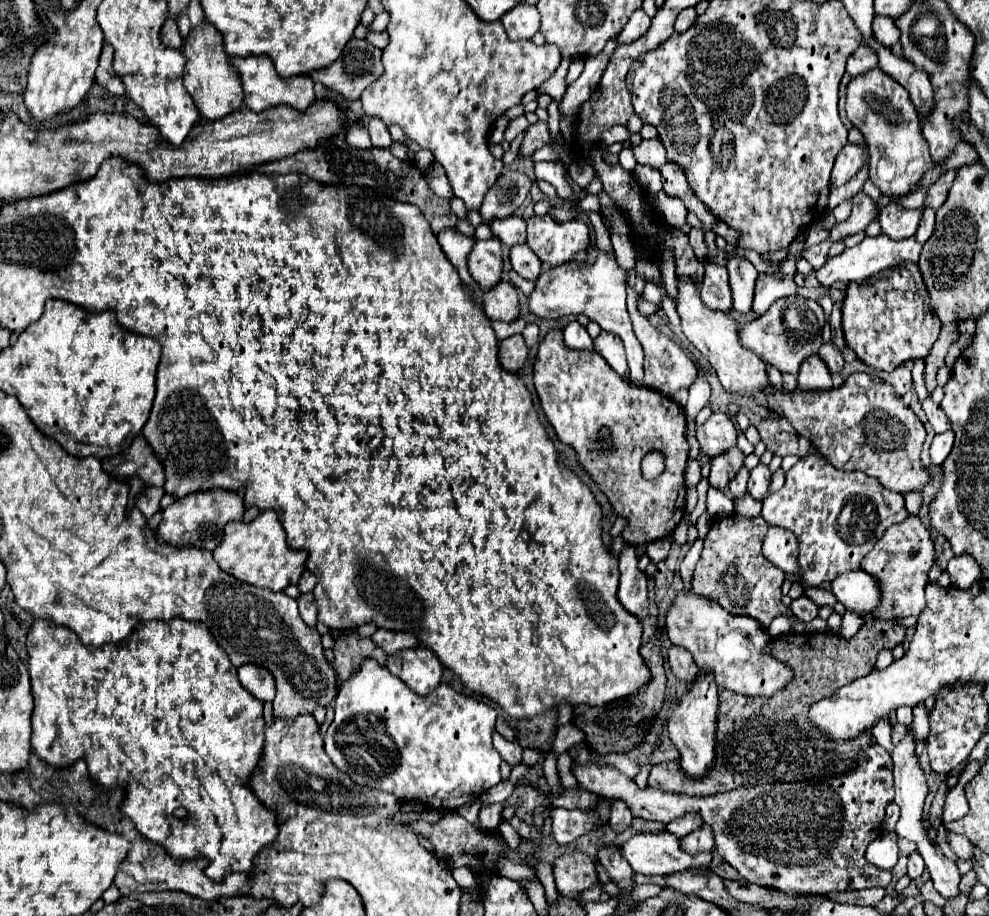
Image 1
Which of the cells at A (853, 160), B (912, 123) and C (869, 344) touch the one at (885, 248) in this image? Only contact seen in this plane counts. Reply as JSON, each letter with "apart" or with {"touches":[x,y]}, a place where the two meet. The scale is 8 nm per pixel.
{"A":"apart","B":"apart","C":{"touches":[865,280]}}

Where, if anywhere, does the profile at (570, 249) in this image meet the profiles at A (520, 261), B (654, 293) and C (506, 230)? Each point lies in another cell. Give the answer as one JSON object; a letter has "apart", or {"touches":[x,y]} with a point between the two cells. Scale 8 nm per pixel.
{"A":{"touches":[534,253]},"B":"apart","C":{"touches":[525,231]}}

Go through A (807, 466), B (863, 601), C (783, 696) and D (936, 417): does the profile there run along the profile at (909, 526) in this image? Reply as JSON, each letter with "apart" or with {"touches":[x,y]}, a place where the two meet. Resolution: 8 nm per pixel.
{"A":{"touches":[880,538]},"B":{"touches":[878,588]},"C":{"touches":[882,618]},"D":"apart"}

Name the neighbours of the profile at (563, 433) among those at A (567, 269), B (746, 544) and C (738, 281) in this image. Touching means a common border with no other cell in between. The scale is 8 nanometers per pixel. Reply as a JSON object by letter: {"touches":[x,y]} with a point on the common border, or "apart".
{"A":{"touches":[634,382]},"B":"apart","C":"apart"}

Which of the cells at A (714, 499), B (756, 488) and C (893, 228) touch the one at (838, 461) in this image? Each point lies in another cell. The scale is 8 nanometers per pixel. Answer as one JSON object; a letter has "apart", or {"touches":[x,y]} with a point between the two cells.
{"A":"apart","B":"apart","C":"apart"}

